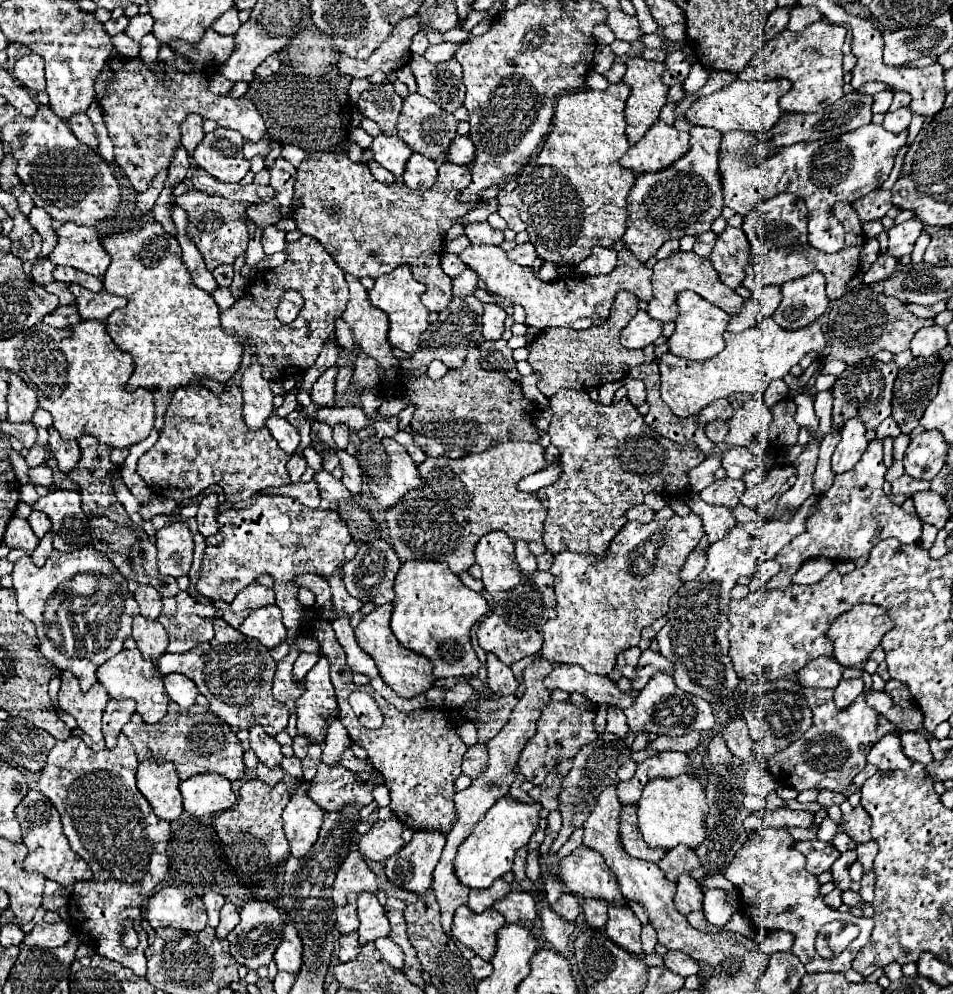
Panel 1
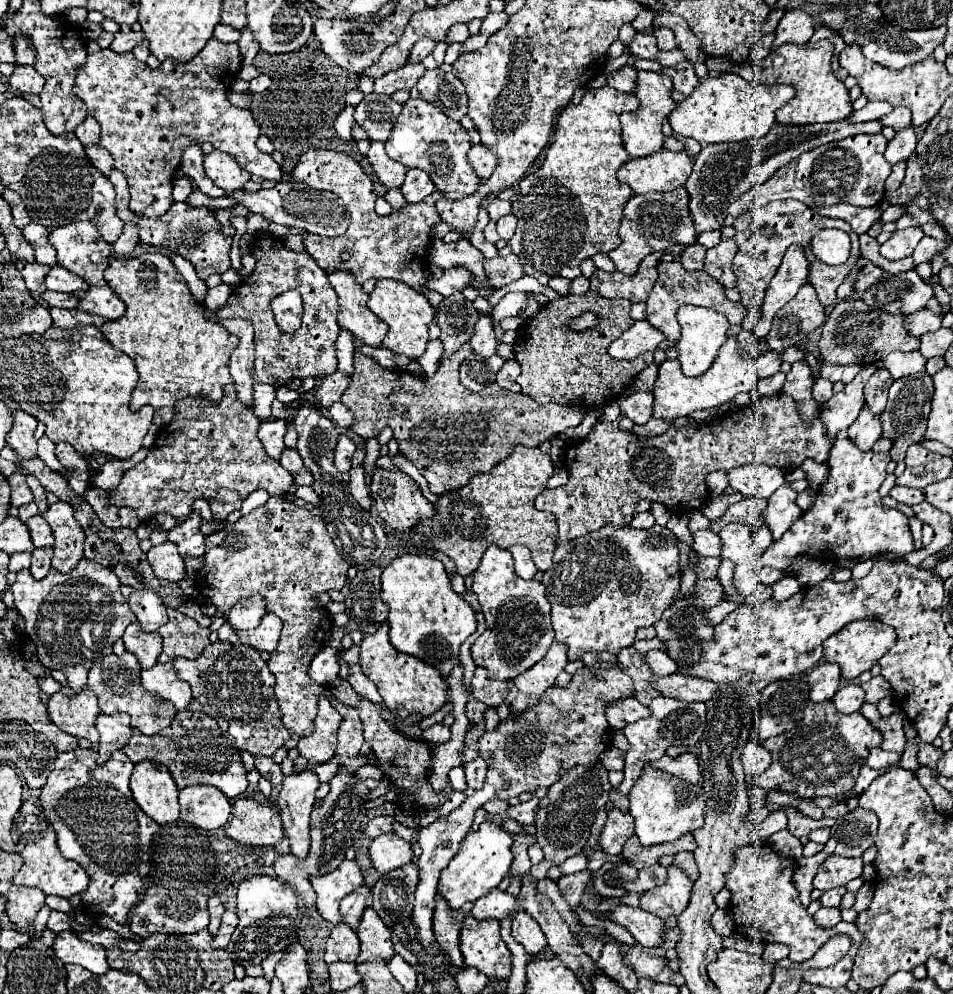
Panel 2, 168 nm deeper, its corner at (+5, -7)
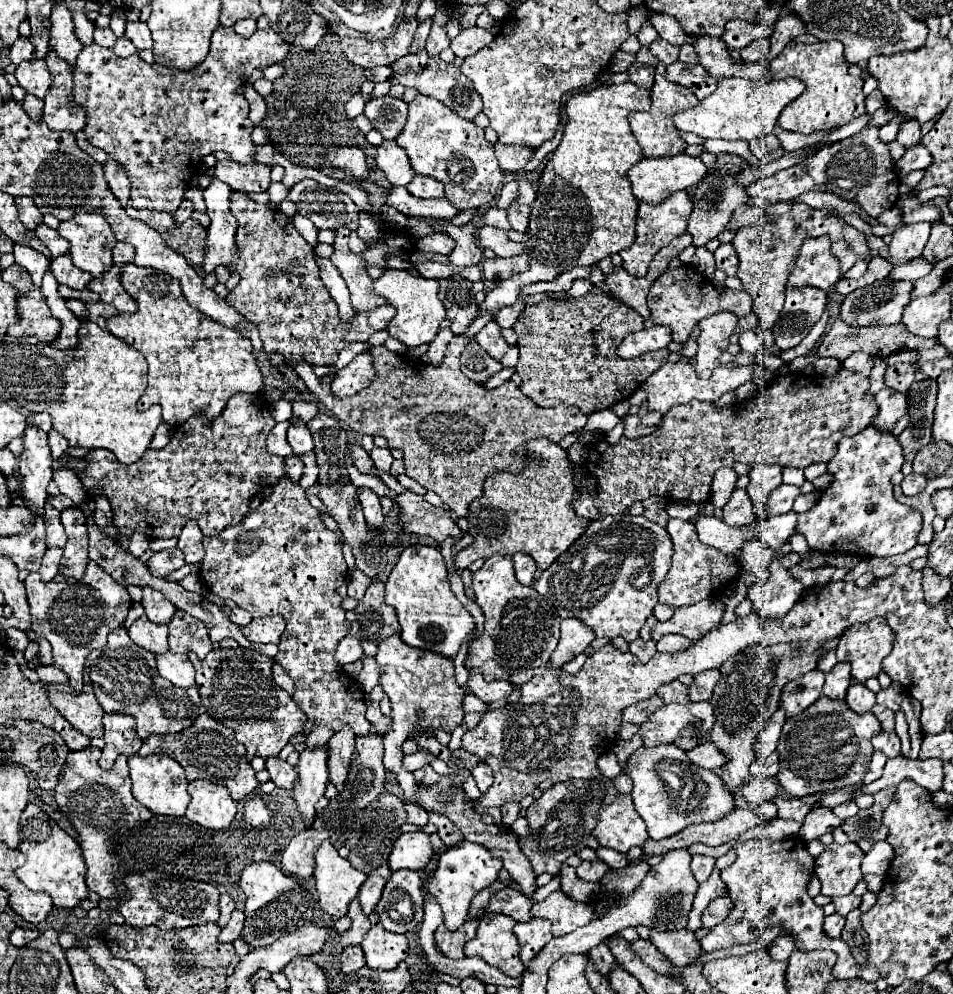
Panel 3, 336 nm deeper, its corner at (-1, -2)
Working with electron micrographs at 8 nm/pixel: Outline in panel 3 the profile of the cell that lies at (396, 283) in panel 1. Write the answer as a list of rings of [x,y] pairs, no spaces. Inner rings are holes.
[[[385,270],[375,280],[375,294],[387,298],[389,304],[397,310],[395,318],[387,326],[387,332],[407,348],[429,344],[439,332],[439,324],[445,320],[445,308],[437,298],[437,288],[437,280],[425,280],[421,276],[409,274],[407,270]]]

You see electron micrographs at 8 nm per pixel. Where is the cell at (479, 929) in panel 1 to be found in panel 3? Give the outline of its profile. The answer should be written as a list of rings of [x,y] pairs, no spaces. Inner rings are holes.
[[[485,912],[479,920],[475,938],[465,944],[465,956],[479,956],[503,974],[519,978],[523,974],[523,962],[519,958],[513,926],[515,920],[509,916]]]

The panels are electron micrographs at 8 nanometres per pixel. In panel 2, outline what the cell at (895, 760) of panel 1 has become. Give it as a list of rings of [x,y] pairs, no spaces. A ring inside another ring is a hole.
[[[877,747],[877,749],[869,751],[869,757],[867,757],[865,763],[867,763],[869,767],[873,767],[873,769],[887,769],[889,765],[897,763],[899,757],[901,757],[901,755],[897,755],[897,753],[889,753],[889,751]]]

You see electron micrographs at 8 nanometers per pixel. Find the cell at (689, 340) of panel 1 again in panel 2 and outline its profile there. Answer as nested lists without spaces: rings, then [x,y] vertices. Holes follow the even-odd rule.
[[[683,305],[677,311],[677,319],[681,323],[681,339],[677,341],[675,349],[679,351],[681,369],[683,369],[683,373],[687,377],[699,377],[713,365],[713,361],[717,357],[717,351],[725,343],[729,321],[725,319],[725,315],[721,315],[721,313],[713,311],[713,309],[695,307],[695,305]]]

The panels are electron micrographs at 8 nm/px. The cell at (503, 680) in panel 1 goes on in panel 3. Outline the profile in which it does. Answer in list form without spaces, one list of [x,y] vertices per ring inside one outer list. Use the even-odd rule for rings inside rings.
[[[471,670],[471,676],[469,676],[467,686],[483,702],[495,702],[495,700],[507,698],[513,692],[513,684],[511,682],[505,682],[505,680],[485,682],[483,680],[483,674],[479,670]]]

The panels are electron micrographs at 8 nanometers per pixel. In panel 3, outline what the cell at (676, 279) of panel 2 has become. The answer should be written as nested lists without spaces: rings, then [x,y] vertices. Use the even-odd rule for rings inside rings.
[[[681,264],[677,268],[669,268],[663,276],[657,278],[657,282],[651,286],[647,304],[653,316],[655,324],[669,326],[673,332],[675,342],[687,342],[693,326],[699,322],[699,318],[705,318],[707,314],[715,314],[719,310],[731,310],[739,318],[747,316],[751,312],[751,296],[747,292],[737,292],[725,288],[719,292],[709,280],[705,280],[701,274],[697,274],[691,266]]]

